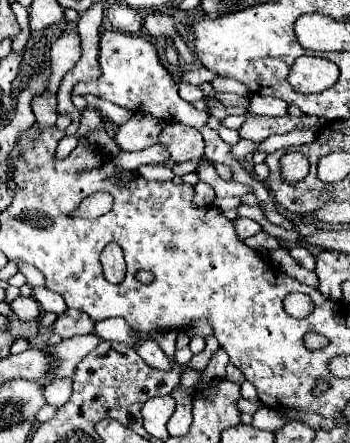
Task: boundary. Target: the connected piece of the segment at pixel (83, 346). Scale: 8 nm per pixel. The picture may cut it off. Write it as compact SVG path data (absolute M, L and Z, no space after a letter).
M88 334L88 336L76 336L76 338L68 338L62 340L56 346L48 346L46 350L52 352L52 356L56 358L56 366L52 368L52 372L38 380L38 384L48 384L52 378L66 378L74 374L74 368L78 366L78 362L92 352L92 348L96 348L102 342L100 336L96 334Z

